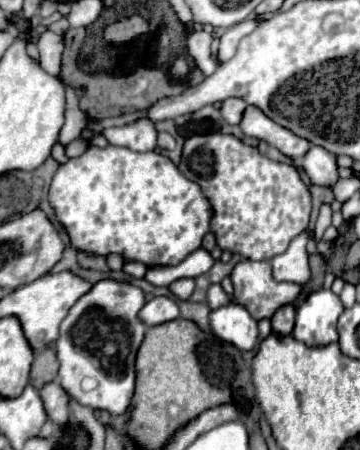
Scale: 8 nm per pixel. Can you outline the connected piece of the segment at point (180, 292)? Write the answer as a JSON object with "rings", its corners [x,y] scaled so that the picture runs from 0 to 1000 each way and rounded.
{"rings":[[[503,618],[503,622],[486,622],[486,627],[469,636],[469,644],[475,644],[492,662],[503,662],[503,667],[519,667],[519,662],[531,658],[536,640],[542,640],[542,622],[536,622],[536,618]]]}

